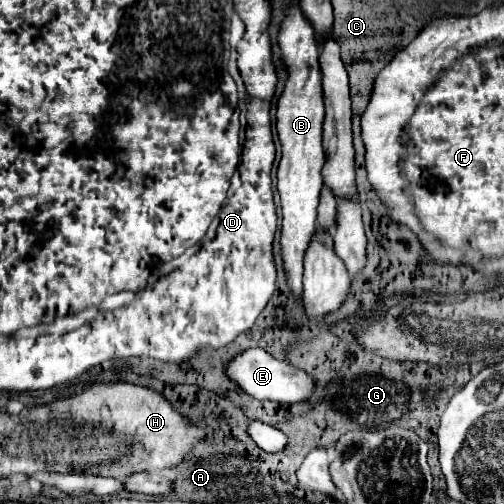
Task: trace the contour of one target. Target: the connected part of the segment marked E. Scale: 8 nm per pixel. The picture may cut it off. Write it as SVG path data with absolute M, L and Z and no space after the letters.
M247 349L223 365L223 373L253 399L271 399L279 403L297 403L313 393L313 379L283 359L275 359L265 349Z

